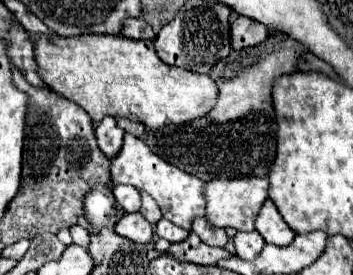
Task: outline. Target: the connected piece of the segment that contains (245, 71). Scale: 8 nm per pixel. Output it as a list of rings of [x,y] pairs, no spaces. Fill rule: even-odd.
[[[284,33],[270,35],[260,47],[232,51],[208,73],[218,85],[218,99],[212,111],[186,125],[170,125],[158,131],[148,131],[142,123],[118,119],[118,125],[142,139],[158,157],[180,167],[182,171],[202,179],[230,179],[256,175],[266,177],[276,153],[276,113],[272,107],[270,87],[276,77],[296,71],[298,53],[304,47],[288,39]]]

